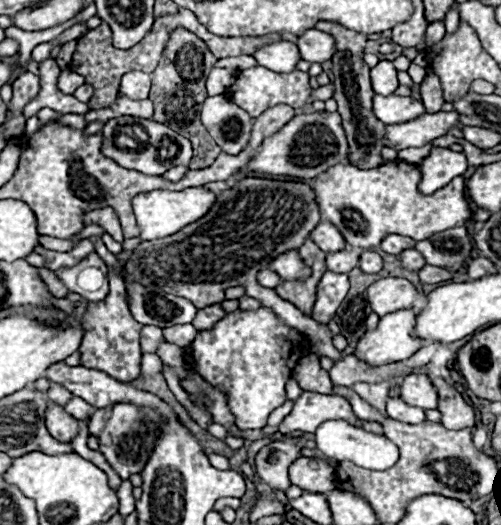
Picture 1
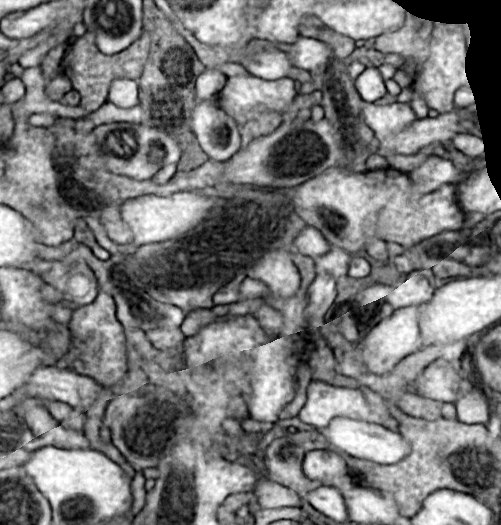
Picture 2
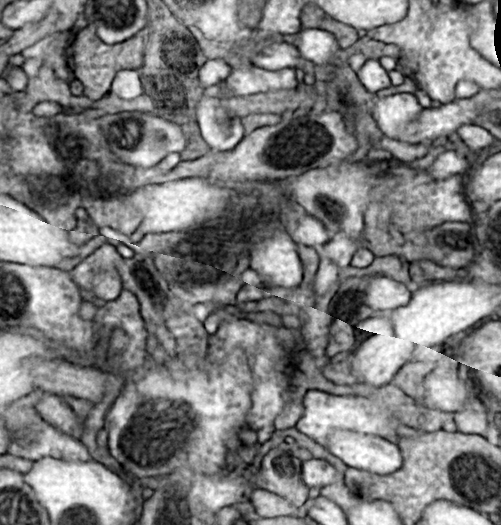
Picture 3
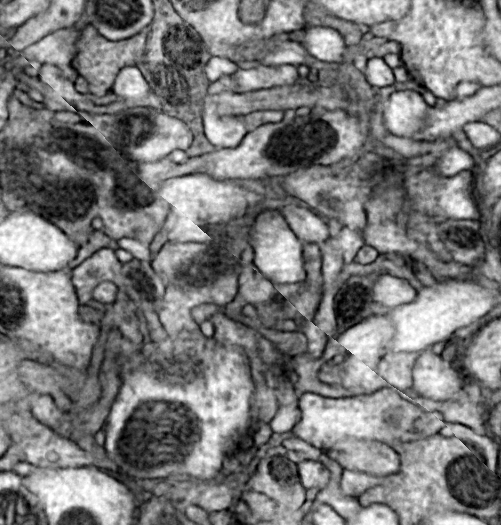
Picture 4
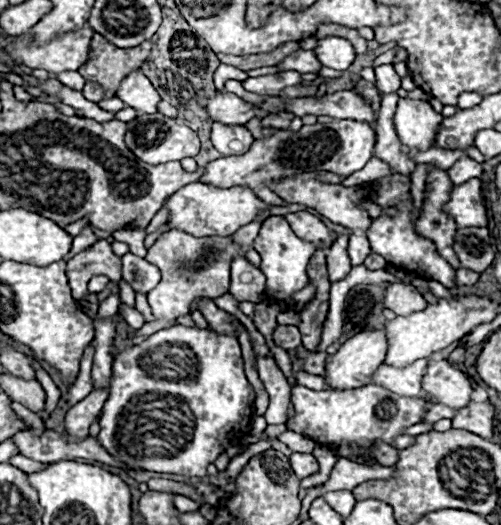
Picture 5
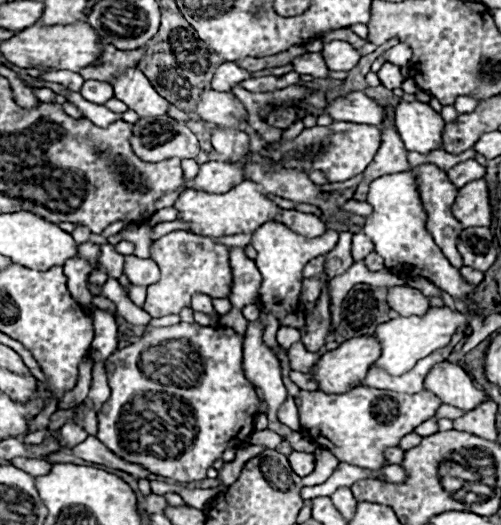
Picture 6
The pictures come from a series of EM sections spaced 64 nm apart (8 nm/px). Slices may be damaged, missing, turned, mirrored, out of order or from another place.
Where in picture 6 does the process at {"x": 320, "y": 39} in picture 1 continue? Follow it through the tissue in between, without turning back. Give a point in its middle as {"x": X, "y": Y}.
{"x": 340, "y": 56}

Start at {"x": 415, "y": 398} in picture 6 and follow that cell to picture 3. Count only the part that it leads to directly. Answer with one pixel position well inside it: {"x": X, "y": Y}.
{"x": 380, "y": 416}

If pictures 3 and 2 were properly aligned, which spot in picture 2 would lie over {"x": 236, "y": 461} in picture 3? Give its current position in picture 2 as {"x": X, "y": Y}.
{"x": 239, "y": 451}

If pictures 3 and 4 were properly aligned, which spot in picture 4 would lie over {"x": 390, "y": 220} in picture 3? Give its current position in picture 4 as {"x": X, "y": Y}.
{"x": 393, "y": 217}

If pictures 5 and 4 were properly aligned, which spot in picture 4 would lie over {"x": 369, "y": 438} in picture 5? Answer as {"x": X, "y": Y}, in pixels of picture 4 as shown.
{"x": 376, "y": 445}

